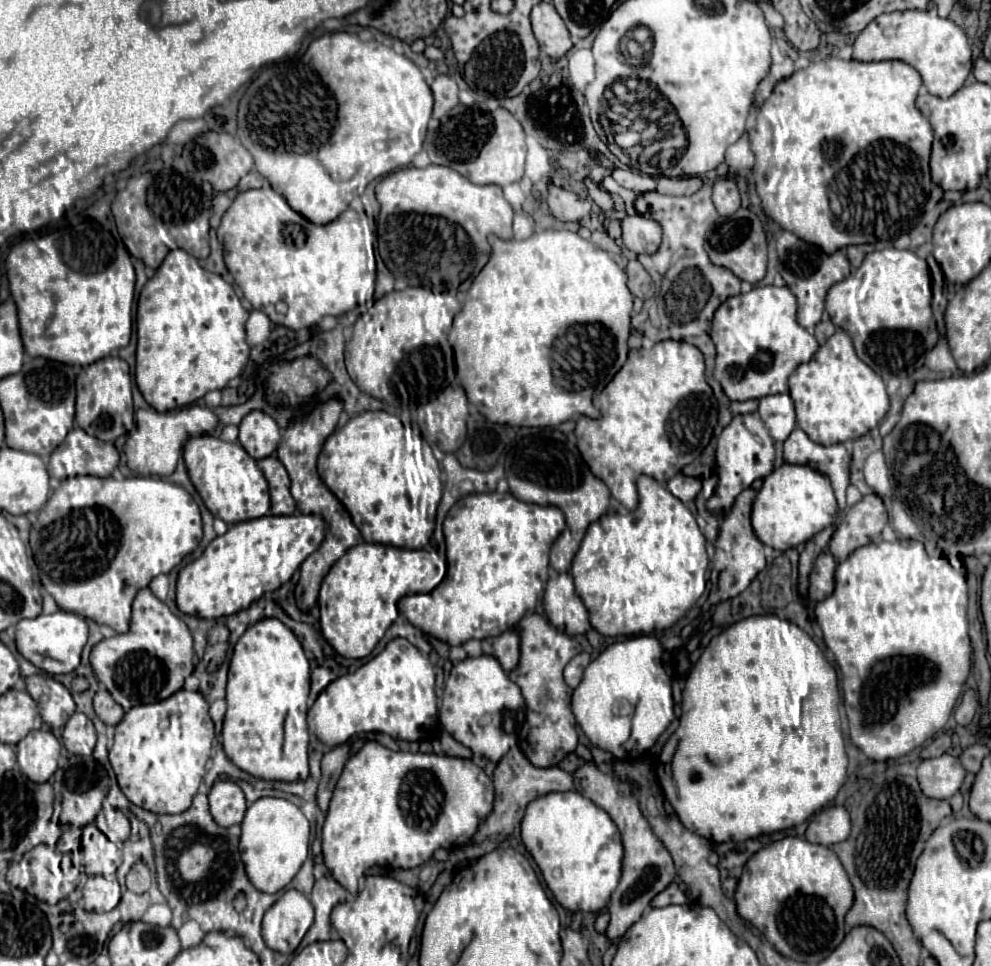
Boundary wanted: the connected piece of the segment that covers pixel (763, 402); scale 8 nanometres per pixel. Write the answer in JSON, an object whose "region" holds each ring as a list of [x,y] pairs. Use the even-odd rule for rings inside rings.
{"region":[[[774,394],[760,398],[758,412],[762,422],[770,430],[770,436],[776,442],[784,442],[790,436],[790,432],[796,428],[794,404],[788,394]]]}

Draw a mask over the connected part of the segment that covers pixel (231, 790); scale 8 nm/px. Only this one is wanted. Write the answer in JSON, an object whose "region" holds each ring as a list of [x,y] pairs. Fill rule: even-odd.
{"region":[[[230,780],[214,782],[214,786],[208,794],[208,804],[210,804],[212,818],[224,828],[228,828],[232,824],[240,824],[244,818],[244,812],[246,812],[244,792],[240,790],[238,784],[234,784]]]}

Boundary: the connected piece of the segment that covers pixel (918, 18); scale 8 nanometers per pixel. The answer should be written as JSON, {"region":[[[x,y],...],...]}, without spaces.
{"region":[[[906,10],[874,18],[874,22],[870,22],[854,40],[852,58],[860,62],[902,60],[920,72],[928,92],[938,98],[952,96],[972,70],[972,50],[964,30],[952,20],[940,18],[930,10]]]}

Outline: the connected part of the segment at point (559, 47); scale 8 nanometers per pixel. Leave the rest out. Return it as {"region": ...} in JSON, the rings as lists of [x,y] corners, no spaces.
{"region":[[[540,2],[532,8],[532,30],[540,50],[548,54],[552,60],[562,58],[572,48],[566,24],[562,22],[554,6],[548,2]]]}

